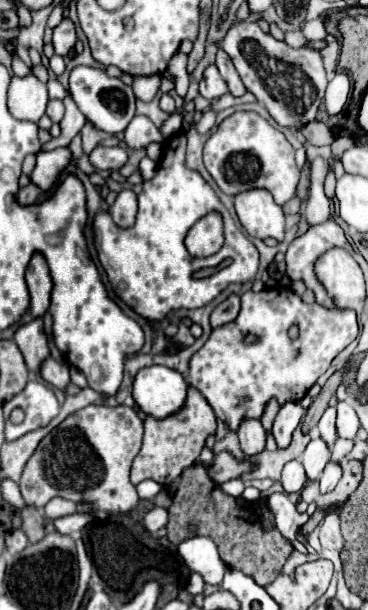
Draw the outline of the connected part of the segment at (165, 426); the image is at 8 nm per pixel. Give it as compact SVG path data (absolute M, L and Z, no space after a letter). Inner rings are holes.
M188 389L188 399L176 415L170 415L168 419L152 419L148 417L144 421L144 439L142 449L136 455L132 463L132 483L138 485L144 479L154 479L160 485L172 483L186 467L192 467L204 447L204 441L208 435L216 433L216 417L212 407L206 403L206 399L196 391Z

